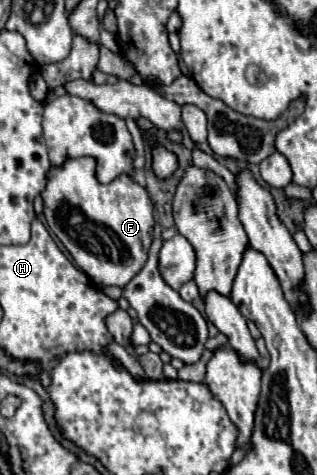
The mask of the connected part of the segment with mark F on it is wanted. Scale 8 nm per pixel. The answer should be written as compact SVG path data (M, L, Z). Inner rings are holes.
M78 157L68 159L64 167L50 169L48 173L48 185L42 193L44 199L44 217L50 227L50 231L62 241L62 245L68 249L76 265L98 285L118 285L124 287L132 281L132 277L142 269L142 265L148 259L148 247L152 243L152 227L156 223L152 213L152 203L144 187L140 187L132 177L120 175L108 185L102 185L94 177L96 161L92 157ZM72 211L80 211L84 217L82 225L68 225L68 215Z

